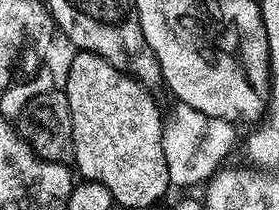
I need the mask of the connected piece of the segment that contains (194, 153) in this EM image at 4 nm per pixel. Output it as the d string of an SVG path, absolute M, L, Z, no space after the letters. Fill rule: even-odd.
M176 103L174 107L171 113L166 113L163 122L163 149L169 178L176 189L191 188L199 183L202 185L224 167L226 160L223 159L235 144L236 125L229 120L209 118L209 114L193 110L193 106Z

